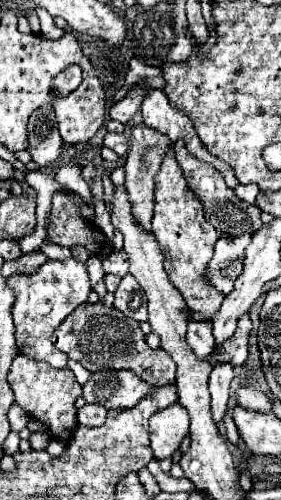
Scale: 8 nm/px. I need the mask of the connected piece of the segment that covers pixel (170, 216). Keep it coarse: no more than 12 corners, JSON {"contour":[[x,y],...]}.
{"contour":[[173,150],[155,176],[153,234],[189,310],[213,318],[219,232]]}

